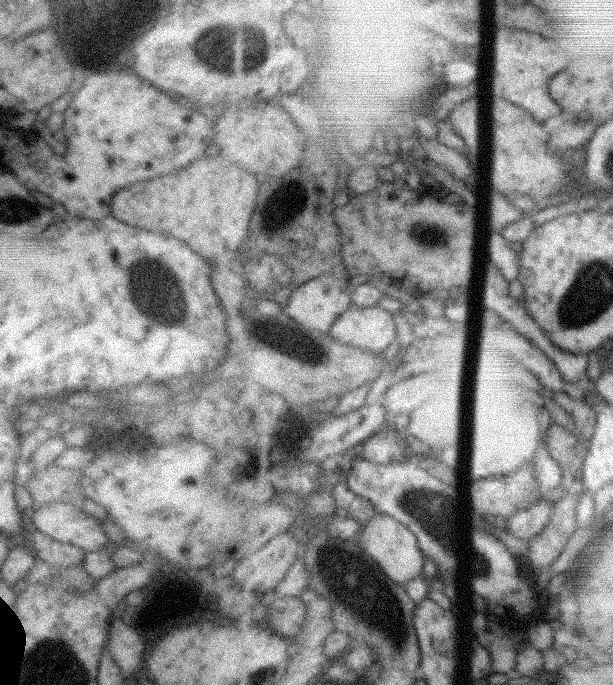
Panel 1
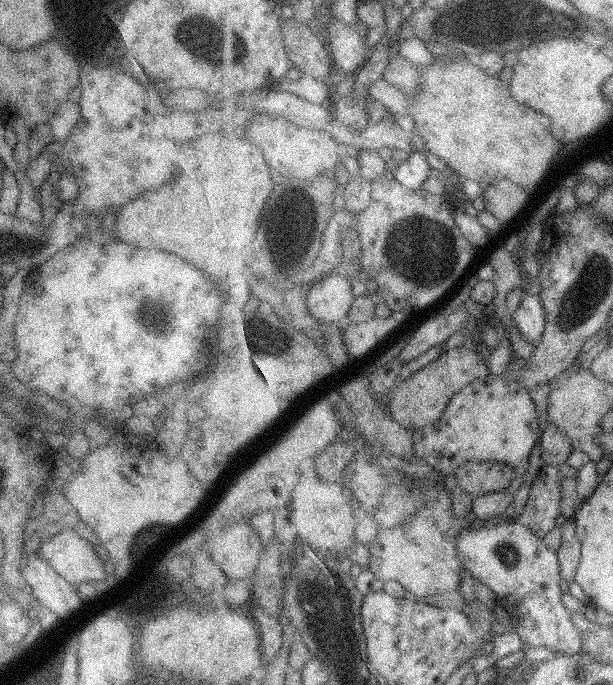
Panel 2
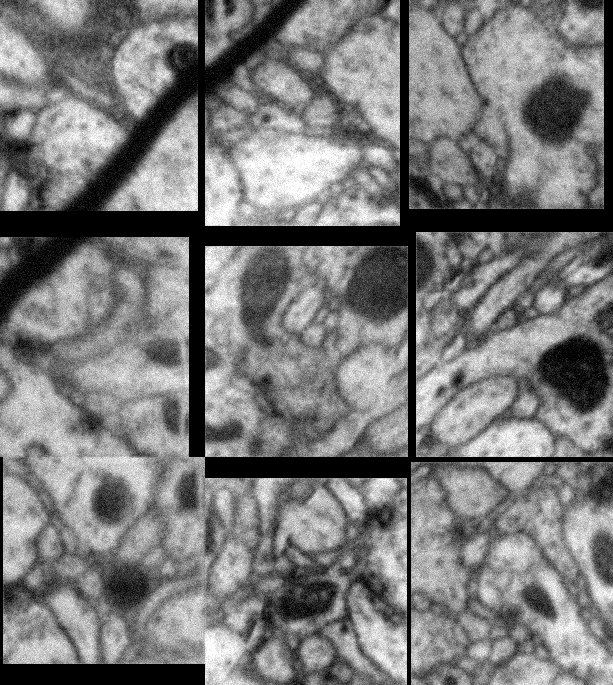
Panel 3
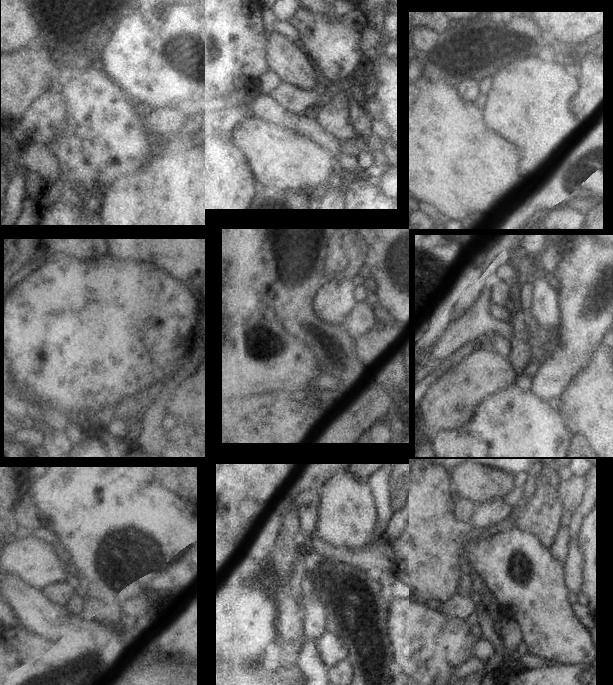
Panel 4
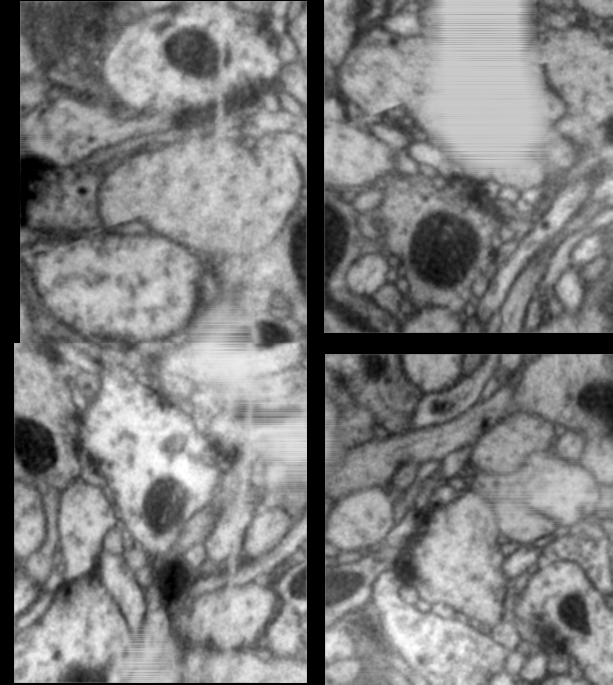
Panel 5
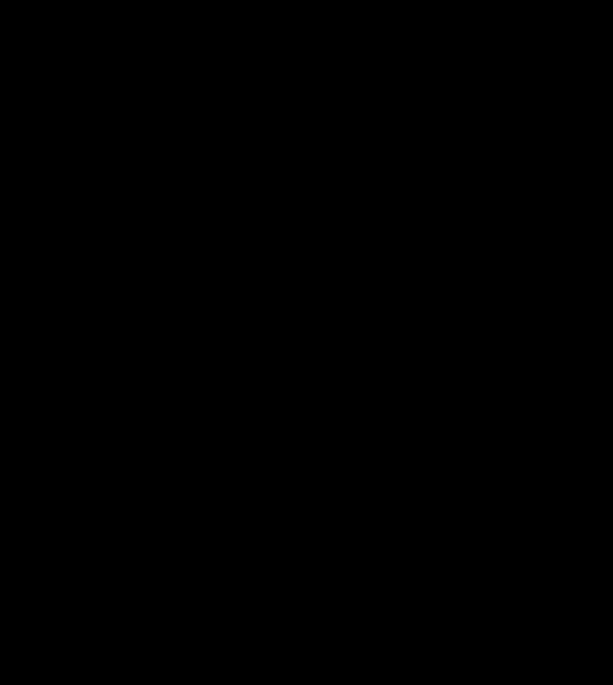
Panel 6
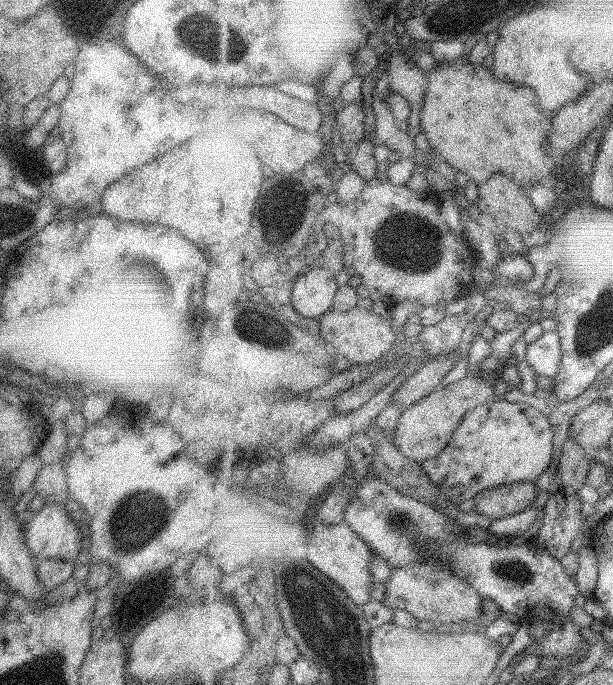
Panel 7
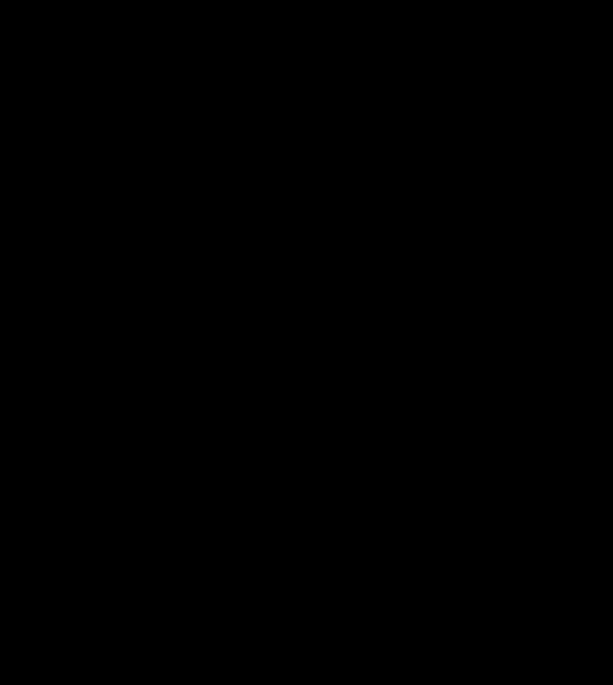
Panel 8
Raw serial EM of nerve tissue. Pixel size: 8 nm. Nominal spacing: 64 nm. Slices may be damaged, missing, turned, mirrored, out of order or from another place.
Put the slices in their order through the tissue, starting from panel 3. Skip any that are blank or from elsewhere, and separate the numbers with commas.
3, 5, 4, 2, 7, 1

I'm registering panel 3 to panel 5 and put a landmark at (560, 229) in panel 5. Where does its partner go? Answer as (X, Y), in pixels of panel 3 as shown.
(539, 253)

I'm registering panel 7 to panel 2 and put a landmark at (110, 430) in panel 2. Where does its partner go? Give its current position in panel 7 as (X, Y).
(105, 396)

